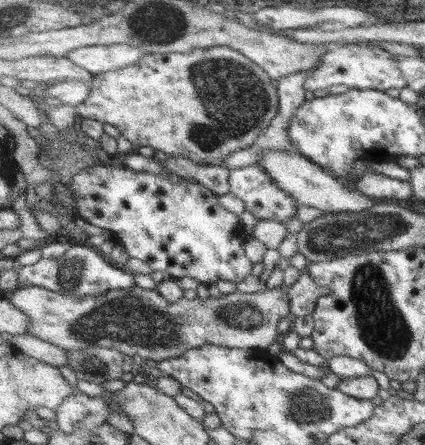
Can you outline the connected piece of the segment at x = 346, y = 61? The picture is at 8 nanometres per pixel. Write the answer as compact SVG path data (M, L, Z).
M379 43L357 45L331 45L323 54L323 62L317 70L313 70L306 83L311 91L333 87L333 85L346 85L350 89L376 89L389 91L407 87L407 78L399 66L398 55L379 46Z

